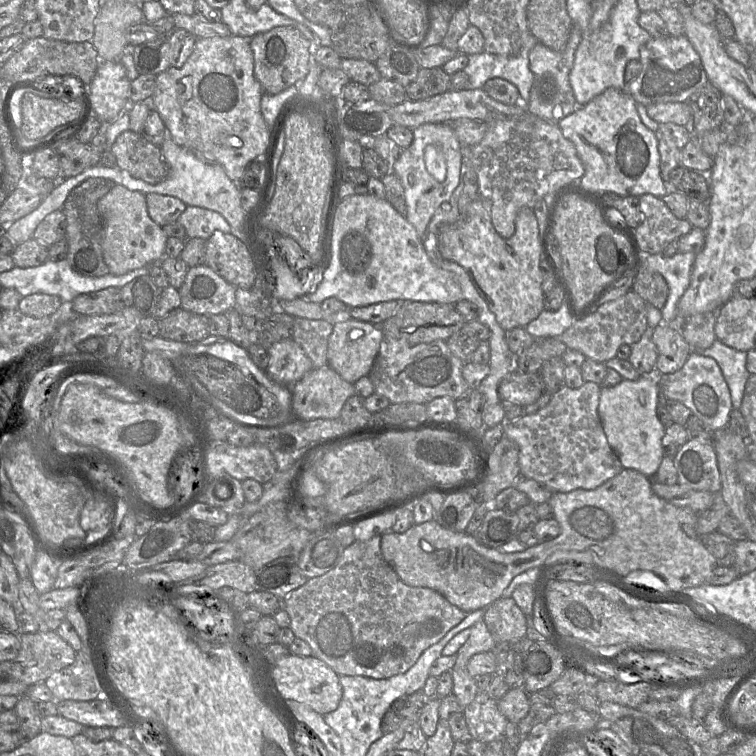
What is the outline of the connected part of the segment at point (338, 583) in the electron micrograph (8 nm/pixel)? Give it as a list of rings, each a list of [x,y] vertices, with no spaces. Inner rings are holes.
[[[378,535],[367,541],[355,540],[350,546],[344,549],[340,561],[332,570],[321,576],[308,579],[304,585],[287,594],[284,599],[284,609],[290,616],[290,628],[295,636],[306,641],[311,646],[313,655],[323,660],[338,675],[386,679],[398,674],[403,674],[416,663],[428,647],[440,641],[450,629],[458,625],[468,614],[452,605],[444,596],[430,588],[406,585],[383,558],[380,544],[381,536]]]

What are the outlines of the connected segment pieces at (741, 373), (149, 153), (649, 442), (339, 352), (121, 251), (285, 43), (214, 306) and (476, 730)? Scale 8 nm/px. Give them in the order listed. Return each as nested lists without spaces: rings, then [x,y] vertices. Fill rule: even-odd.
[[[718,339],[707,349],[693,351],[717,362],[729,387],[732,407],[740,409],[746,382],[751,375],[746,368],[747,352],[730,348]]]
[[[126,130],[119,134],[110,147],[116,158],[117,167],[126,171],[135,179],[142,180],[150,185],[161,183],[169,173],[169,166],[161,148],[146,139],[142,133]]]
[[[657,374],[638,380],[623,379],[614,387],[601,387],[598,416],[609,446],[625,469],[634,469],[654,478],[664,457],[662,438],[665,428],[657,417],[659,387]]]
[[[354,318],[333,319],[333,331],[328,339],[327,364],[344,380],[354,384],[367,376],[378,355],[383,331],[380,326],[356,320]]]
[[[115,184],[97,203],[103,222],[102,254],[109,273],[122,275],[158,264],[165,256],[167,235],[148,214],[145,195]]]
[[[275,27],[256,34],[249,39],[249,43],[254,58],[254,77],[261,84],[263,92],[276,95],[303,80],[308,74],[310,41],[298,29]]]
[[[207,264],[189,267],[179,294],[183,309],[201,315],[211,316],[236,308],[236,287]]]
[[[478,692],[475,699],[463,709],[463,713],[472,739],[486,744],[496,739],[503,739],[508,720],[499,711],[497,701],[490,698],[487,692]]]

